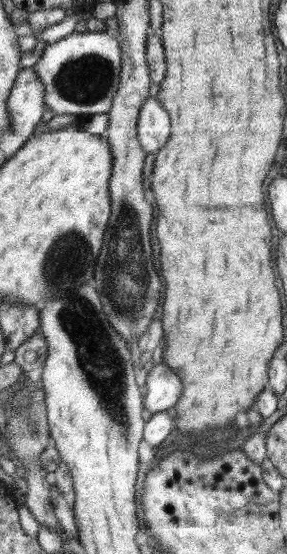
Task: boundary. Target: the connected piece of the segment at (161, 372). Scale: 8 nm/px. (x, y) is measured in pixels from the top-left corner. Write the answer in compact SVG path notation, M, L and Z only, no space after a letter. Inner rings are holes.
M154 364L148 366L142 375L146 386L145 409L150 414L166 412L173 407L182 394L182 385L176 373L168 373L166 365Z

